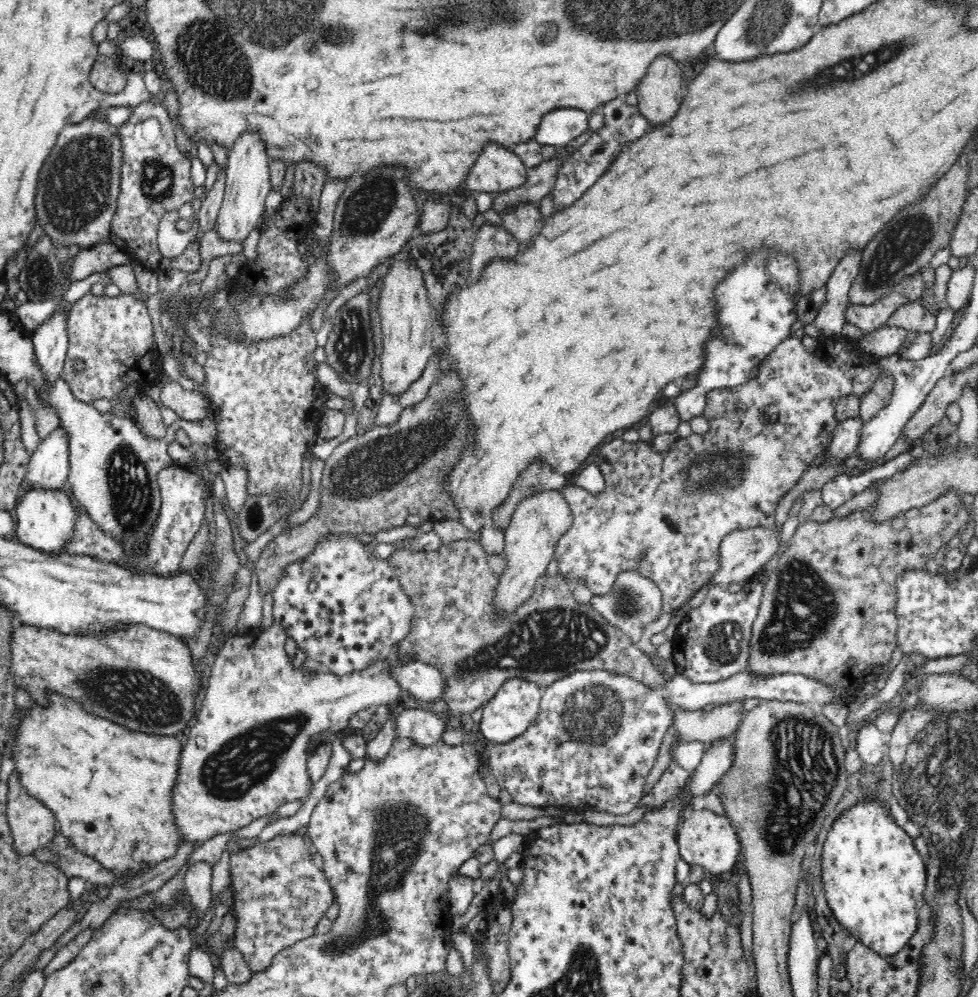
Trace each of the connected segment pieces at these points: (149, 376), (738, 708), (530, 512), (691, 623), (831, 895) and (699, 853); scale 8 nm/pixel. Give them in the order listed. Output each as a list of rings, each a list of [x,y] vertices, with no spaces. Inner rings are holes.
[[[90,290],[87,291],[82,298],[79,298],[78,300],[75,300],[73,304],[70,307],[70,310],[67,312],[67,335],[69,338],[69,343],[67,346],[67,356],[65,358],[65,364],[61,373],[62,379],[66,381],[66,384],[70,385],[70,391],[72,391],[72,395],[76,398],[78,401],[82,401],[82,403],[94,403],[95,401],[100,399],[110,399],[113,401],[113,404],[117,405],[119,410],[122,410],[126,413],[133,414],[133,403],[134,399],[128,399],[124,400],[120,397],[120,392],[122,390],[127,389],[131,385],[134,385],[138,387],[138,395],[144,394],[144,388],[147,386],[153,386],[154,384],[157,384],[163,375],[163,364],[162,364],[162,358],[159,352],[157,351],[156,345],[154,345],[154,328],[152,327],[152,319],[150,319],[149,310],[145,304],[145,301],[140,302],[140,300],[136,300],[132,294],[124,294],[121,293],[120,295],[116,297],[109,297],[107,295],[100,295],[96,296],[92,294]],[[77,358],[80,358],[82,362],[84,362],[84,370],[82,372],[76,372],[74,370],[74,360]]]
[[[736,700],[732,704],[718,704],[710,712],[687,711],[680,709],[673,716],[673,725],[675,730],[679,732],[679,739],[684,739],[688,742],[692,740],[700,740],[700,742],[709,744],[720,739],[730,737],[737,731],[738,725],[742,720],[746,711],[743,709],[744,700]]]
[[[558,490],[544,491],[526,498],[516,506],[505,528],[503,553],[506,565],[496,584],[494,613],[496,617],[511,615],[532,593],[536,581],[545,575],[554,559],[559,539],[573,524],[571,508]]]
[[[772,556],[772,558],[764,564],[764,568],[762,568],[756,576],[752,576],[748,582],[744,582],[744,584],[741,585],[741,590],[736,593],[729,592],[728,589],[718,588],[717,586],[712,587],[705,596],[702,604],[698,607],[691,608],[689,612],[686,613],[677,627],[674,638],[671,663],[675,665],[675,672],[684,675],[688,680],[691,680],[692,683],[710,684],[720,682],[742,671],[746,671],[748,658],[750,658],[752,624],[756,618],[756,614],[758,614],[768,574],[776,568],[777,564],[777,556]]]
[[[864,799],[857,802],[854,806],[851,806],[847,811],[844,811],[835,822],[832,823],[831,831],[828,832],[826,842],[823,845],[822,854],[822,882],[825,892],[825,898],[829,908],[832,909],[832,914],[836,917],[840,926],[844,927],[844,930],[851,934],[858,940],[858,942],[866,945],[870,950],[878,953],[880,957],[891,957],[898,954],[908,941],[912,938],[914,932],[918,928],[919,921],[923,917],[925,912],[925,886],[927,882],[927,865],[922,859],[922,856],[918,853],[914,846],[914,840],[910,837],[896,821],[892,819],[890,813],[886,811],[886,806],[882,805],[880,799]]]
[[[701,806],[694,808],[686,816],[680,826],[677,836],[681,860],[688,865],[704,867],[706,874],[711,878],[725,877],[735,873],[736,862],[743,853],[738,834],[726,815],[718,815]]]

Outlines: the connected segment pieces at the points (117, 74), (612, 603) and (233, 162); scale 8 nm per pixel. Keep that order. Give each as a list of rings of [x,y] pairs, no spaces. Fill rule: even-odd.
[[[99,59],[92,67],[89,83],[100,92],[121,94],[129,88],[130,74],[126,69],[121,72],[110,60]]]
[[[626,571],[616,576],[612,592],[593,595],[590,603],[610,624],[618,627],[630,641],[636,643],[644,634],[644,626],[654,622],[662,614],[661,600],[662,595],[655,582],[644,578],[640,573],[638,574],[638,571]]]
[[[244,131],[230,149],[225,177],[225,193],[216,220],[217,234],[224,240],[240,244],[263,218],[270,186],[270,160],[258,132]]]

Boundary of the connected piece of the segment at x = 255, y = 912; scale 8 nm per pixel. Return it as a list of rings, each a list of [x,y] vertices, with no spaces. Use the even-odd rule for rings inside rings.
[[[278,834],[274,836],[272,840],[268,842],[259,842],[253,848],[241,850],[240,852],[234,852],[230,855],[230,873],[232,874],[231,889],[233,890],[233,904],[231,906],[232,916],[236,919],[236,931],[234,932],[233,940],[231,944],[235,946],[242,954],[246,965],[250,968],[251,974],[257,974],[263,972],[272,962],[275,954],[280,952],[282,948],[294,945],[299,940],[304,940],[309,936],[314,936],[316,932],[316,924],[318,921],[323,920],[326,917],[326,912],[334,904],[336,894],[332,890],[332,886],[328,883],[326,876],[322,868],[319,868],[313,862],[313,843],[309,836],[301,836],[300,834]]]

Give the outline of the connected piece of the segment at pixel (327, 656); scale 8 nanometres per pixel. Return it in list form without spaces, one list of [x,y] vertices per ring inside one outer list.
[[[346,532],[345,534],[338,534],[338,536],[335,536],[335,534],[320,536],[320,540],[318,540],[318,544],[316,544],[316,550],[314,550],[310,556],[306,556],[302,558],[302,560],[296,560],[296,562],[288,564],[286,570],[284,570],[284,574],[282,574],[280,580],[278,580],[276,588],[271,591],[272,599],[274,599],[274,602],[272,602],[274,622],[284,627],[287,637],[294,639],[297,643],[297,648],[303,650],[308,658],[320,662],[321,670],[330,671],[330,673],[340,676],[350,675],[351,672],[354,671],[363,671],[365,668],[370,667],[372,663],[390,658],[393,652],[392,647],[395,647],[396,643],[402,642],[404,638],[408,638],[412,617],[413,614],[416,613],[409,596],[406,596],[406,593],[403,591],[403,586],[400,586],[399,576],[395,568],[391,566],[391,560],[389,560],[389,558],[382,558],[382,560],[375,558],[375,556],[373,556],[373,550],[367,551],[365,549],[367,544],[362,545],[358,539],[355,539],[358,535],[359,534]]]

